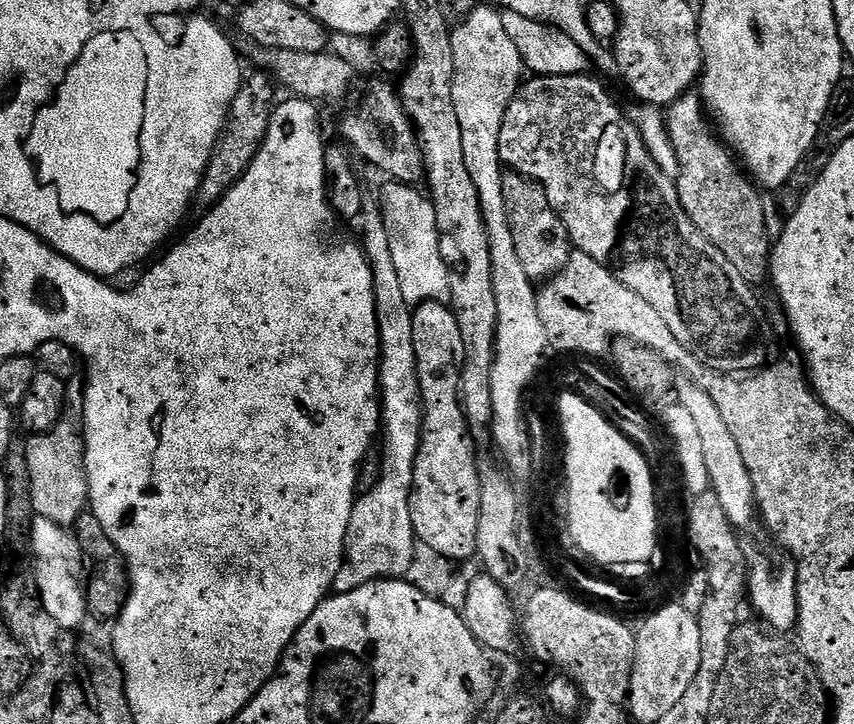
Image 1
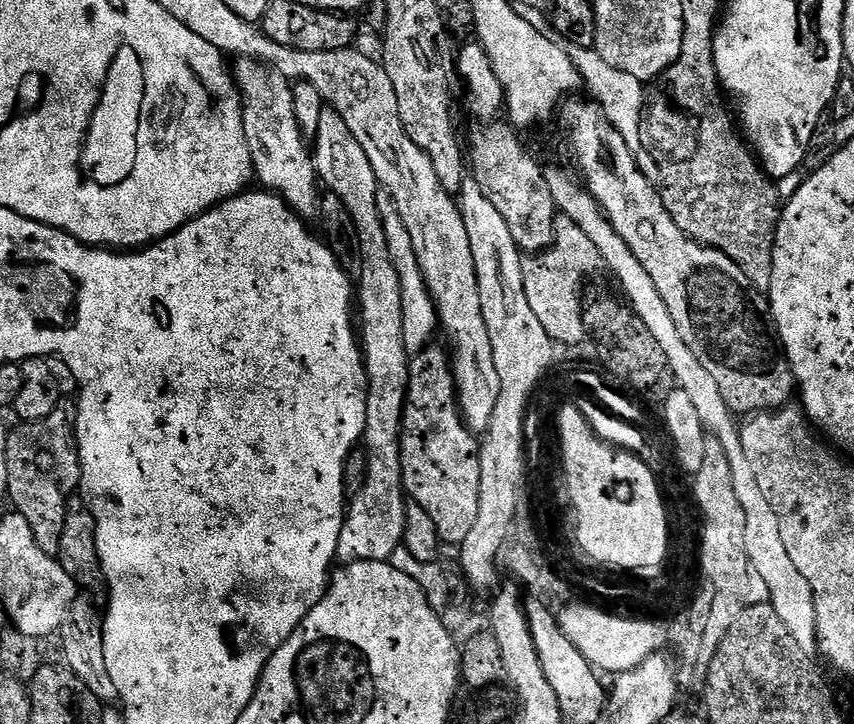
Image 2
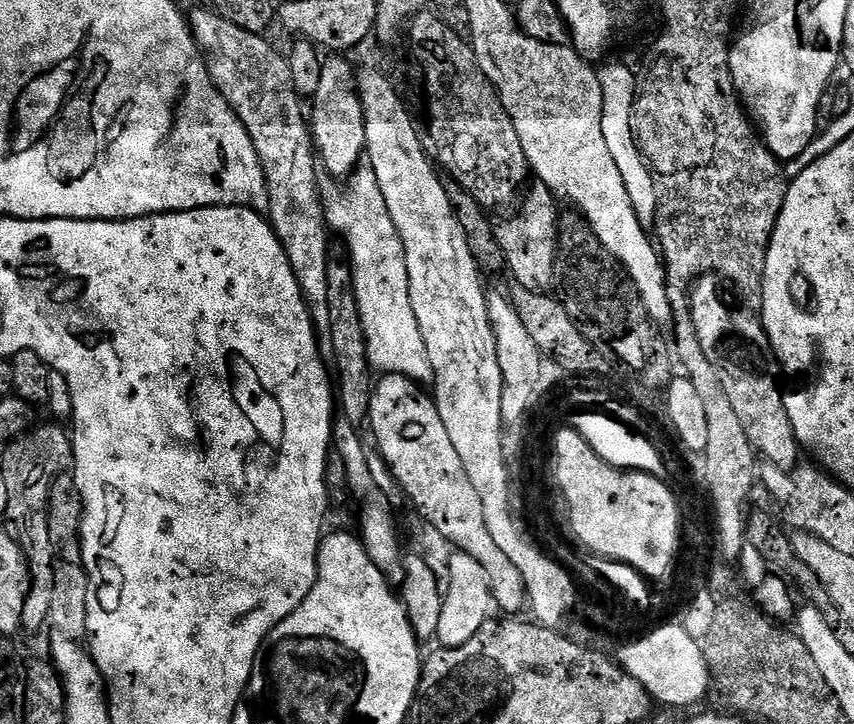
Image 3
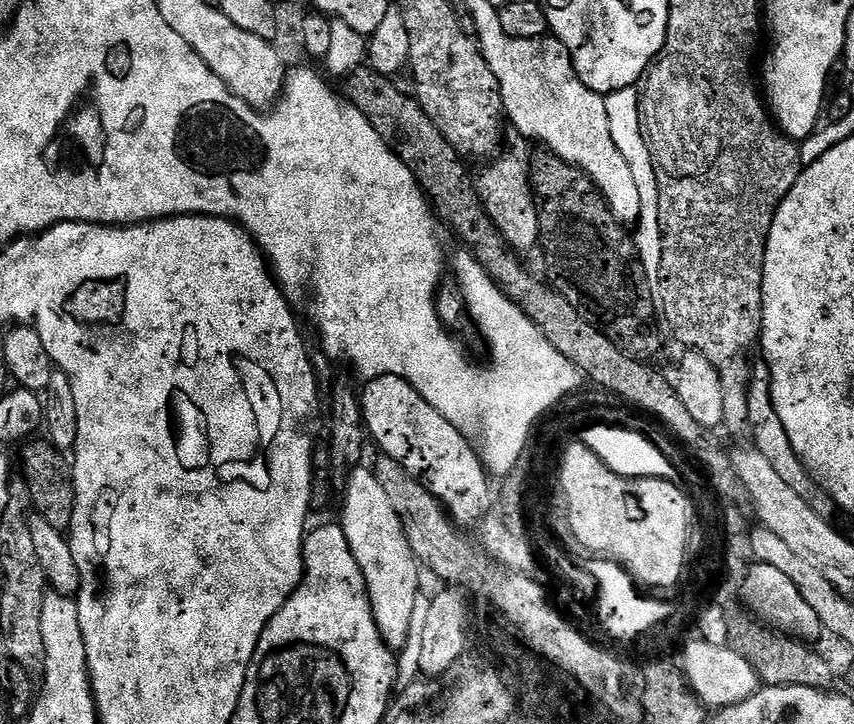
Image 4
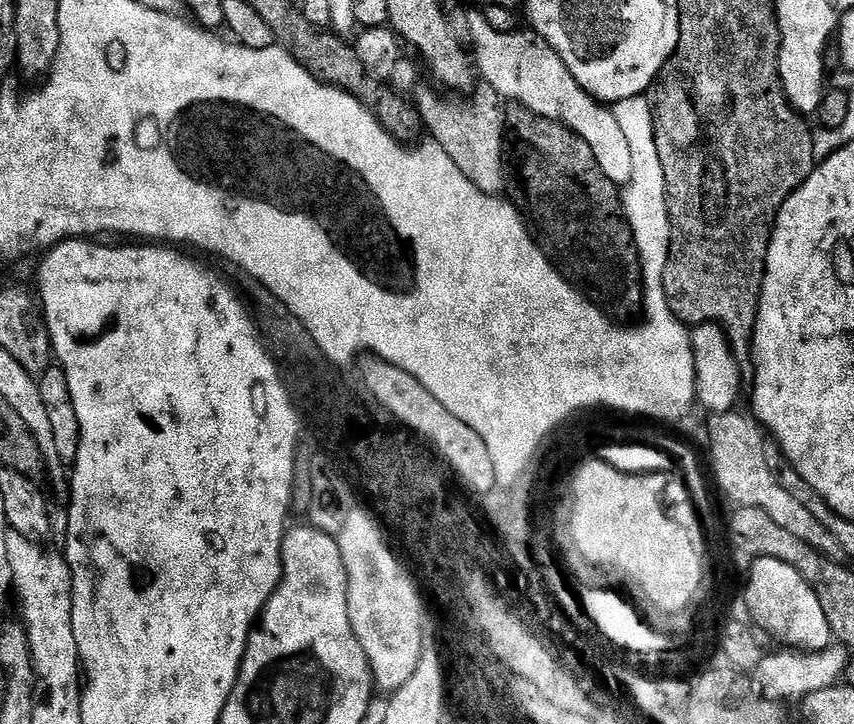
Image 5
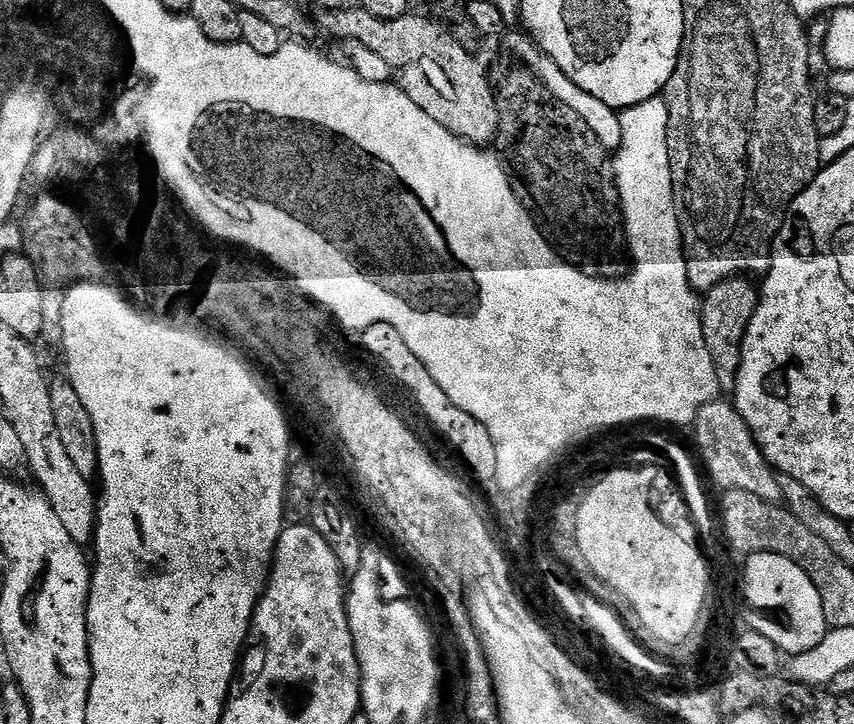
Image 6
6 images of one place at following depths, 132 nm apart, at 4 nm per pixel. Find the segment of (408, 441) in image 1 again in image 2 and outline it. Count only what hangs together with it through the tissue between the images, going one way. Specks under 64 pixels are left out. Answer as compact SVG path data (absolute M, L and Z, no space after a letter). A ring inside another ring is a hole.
M325 107L321 120L318 122L314 133L316 139L316 146L314 145L314 159L316 165L316 175L319 183L323 185L327 191L338 194L338 198L342 198L342 206L346 206L346 210L350 214L350 218L354 222L354 230L356 231L356 243L354 245L354 257L356 256L356 276L354 272L354 304L358 309L358 343L362 349L364 358L364 373L368 379L368 393L366 394L366 426L364 427L364 434L362 437L362 453L367 464L365 465L365 480L360 488L360 491L351 497L350 503L346 508L346 515L344 517L344 525L340 531L340 541L338 542L338 550L336 551L337 557L341 561L351 562L353 560L382 560L388 562L391 555L396 548L401 547L402 539L404 537L404 522L406 518L406 493L404 491L404 471L400 469L400 437L402 432L402 423L404 419L404 402L407 399L408 392L408 362L410 359L409 353L405 351L403 344L403 296L400 289L400 272L398 271L395 262L392 260L390 246L387 245L386 236L383 232L383 220L380 217L377 208L376 199L378 192L381 189L380 184L376 180L374 174L374 166L370 166L370 158L366 158L366 150L362 150L362 146L358 146L358 138L354 138L354 134L350 134L349 127L346 122L342 120L342 114L338 114L332 108Z

